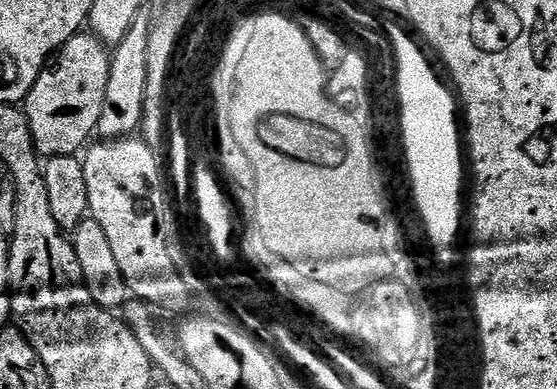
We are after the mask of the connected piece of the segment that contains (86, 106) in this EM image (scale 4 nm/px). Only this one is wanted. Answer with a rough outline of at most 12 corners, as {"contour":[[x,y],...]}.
{"contour":[[78,33],[22,103],[41,159],[96,134],[110,50]]}

